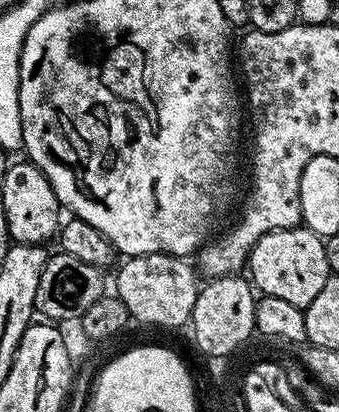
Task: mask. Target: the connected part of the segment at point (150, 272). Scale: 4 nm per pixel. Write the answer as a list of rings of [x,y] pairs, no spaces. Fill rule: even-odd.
[[[158,253],[127,257],[122,263],[124,264],[116,274],[115,291],[124,302],[124,306],[128,306],[131,317],[137,323],[139,320],[142,324],[155,324],[158,328],[189,325],[200,287],[197,273],[189,261]]]

